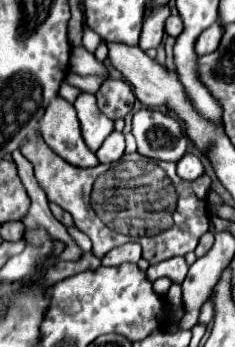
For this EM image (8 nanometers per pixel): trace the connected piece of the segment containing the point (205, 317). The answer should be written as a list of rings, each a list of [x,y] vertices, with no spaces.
[[[208,298],[208,300],[202,305],[198,324],[207,325],[214,317],[214,307],[212,298]]]

